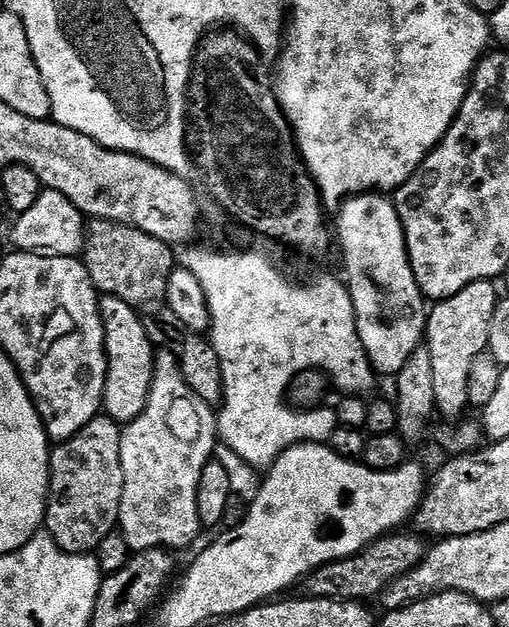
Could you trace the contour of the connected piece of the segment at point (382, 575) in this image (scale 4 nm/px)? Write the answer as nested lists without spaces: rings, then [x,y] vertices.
[[[393,531],[372,541],[361,553],[350,555],[346,559],[338,559],[334,563],[326,563],[318,567],[302,582],[302,589],[308,597],[330,599],[331,601],[367,602],[367,597],[379,598],[380,593],[394,579],[406,575],[424,558],[426,552],[425,538],[415,532]]]

